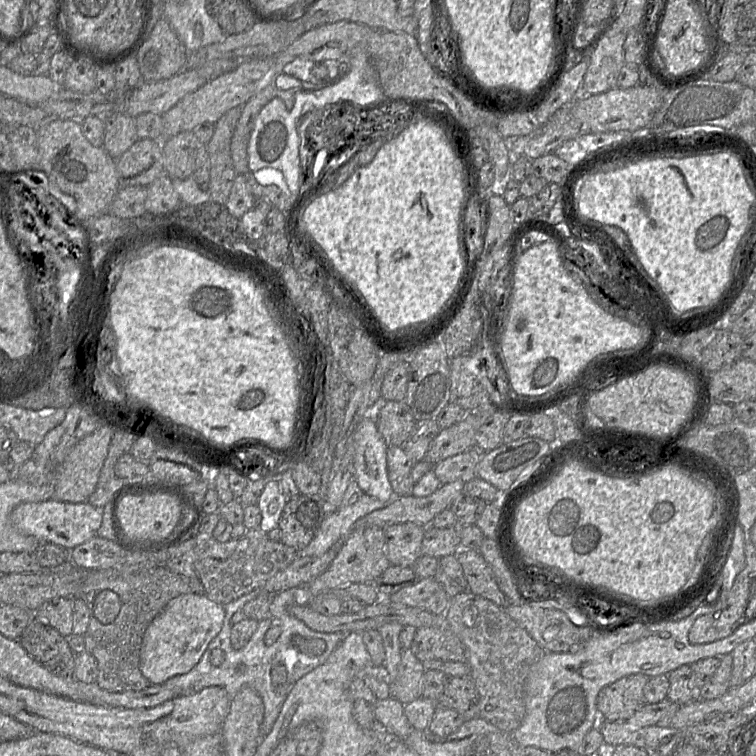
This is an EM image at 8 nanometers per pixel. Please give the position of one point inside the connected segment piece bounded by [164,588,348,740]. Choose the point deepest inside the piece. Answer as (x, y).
(300, 649)

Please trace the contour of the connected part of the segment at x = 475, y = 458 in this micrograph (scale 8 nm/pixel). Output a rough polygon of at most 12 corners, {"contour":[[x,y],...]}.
{"contour":[[478,449],[448,457],[433,466],[441,484],[468,481],[482,453]]}

